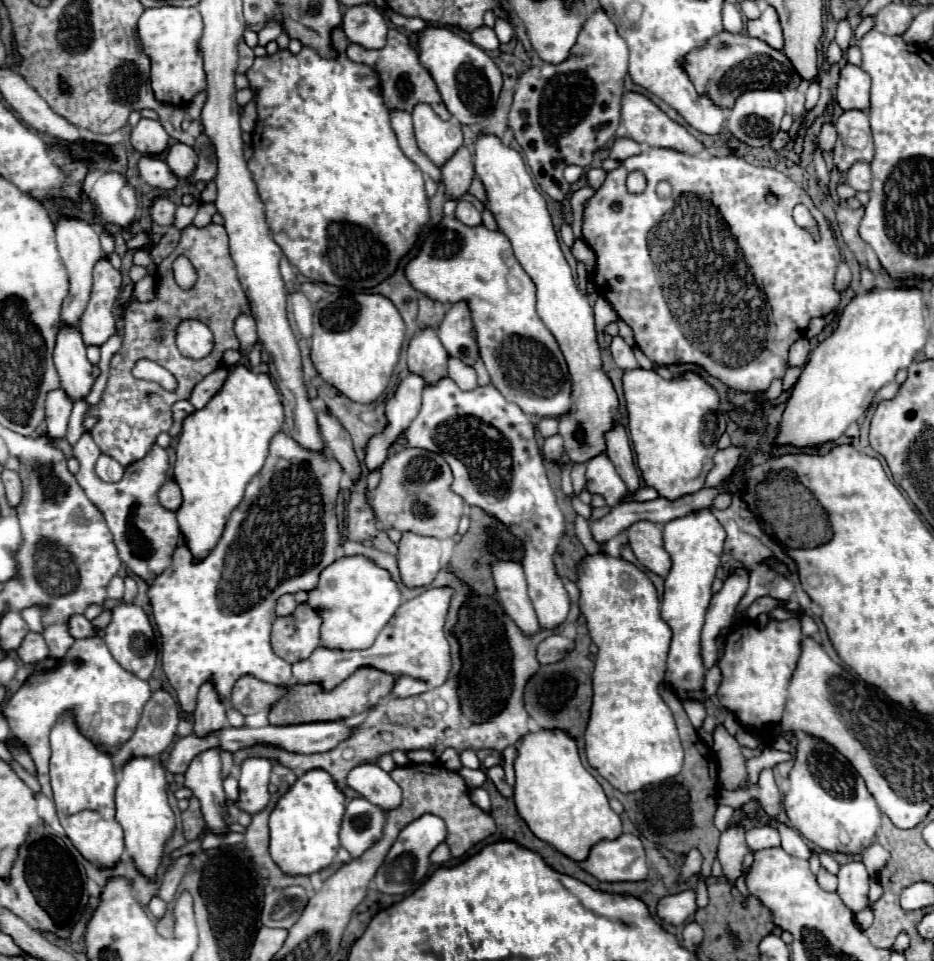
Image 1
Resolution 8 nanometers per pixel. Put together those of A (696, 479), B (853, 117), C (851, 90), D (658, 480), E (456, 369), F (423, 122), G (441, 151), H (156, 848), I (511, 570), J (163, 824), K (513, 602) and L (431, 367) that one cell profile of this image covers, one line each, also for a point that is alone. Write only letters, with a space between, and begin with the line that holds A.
A D
B
C
E
F G
H J
I K
L

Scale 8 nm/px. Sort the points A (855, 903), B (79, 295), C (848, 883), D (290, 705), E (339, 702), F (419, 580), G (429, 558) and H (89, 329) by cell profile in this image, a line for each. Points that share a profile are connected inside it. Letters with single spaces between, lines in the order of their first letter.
A C
B
D E
F G
H

